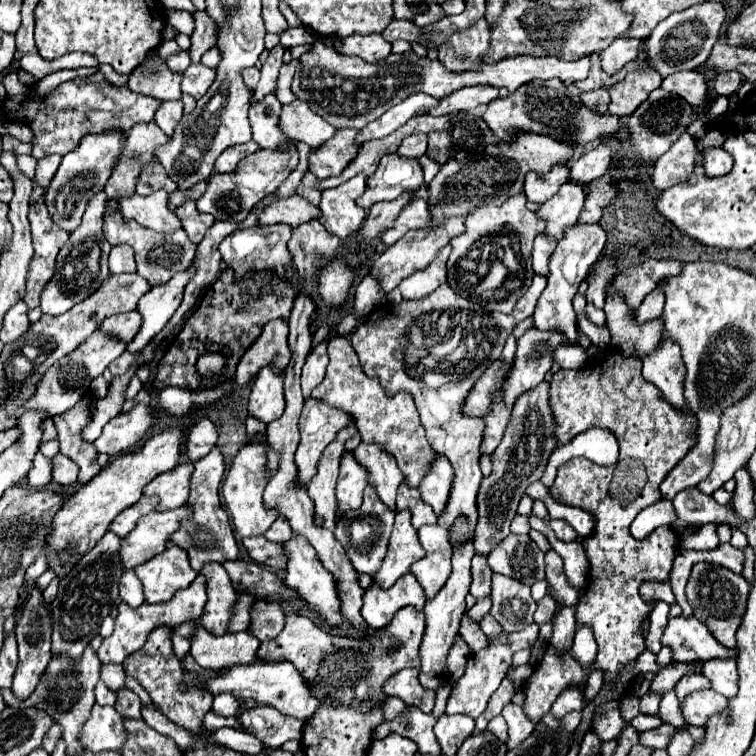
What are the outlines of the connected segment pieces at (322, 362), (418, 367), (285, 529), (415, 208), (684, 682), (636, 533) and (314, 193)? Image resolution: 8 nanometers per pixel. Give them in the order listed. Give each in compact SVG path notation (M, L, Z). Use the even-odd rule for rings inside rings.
M322 340L312 348L312 352L306 358L306 364L302 368L302 392L304 398L308 398L310 390L324 378L326 366L328 366L328 356L326 356L326 346L328 342Z
M534 276L532 286L518 300L516 308L510 314L502 314L488 312L482 306L458 296L450 286L442 284L430 296L416 300L416 308L412 312L412 324L416 322L416 344L412 342L412 348L416 348L416 354L406 352L410 342L404 342L406 332L400 330L398 320L394 316L382 316L380 308L372 316L368 316L352 334L352 346L360 358L364 372L368 376L380 378L380 384L388 394L404 390L414 396L416 408L428 434L428 442L454 466L456 476L450 500L444 514L438 518L438 524L450 528L458 516L468 516L472 534L466 534L456 542L466 542L473 538L478 518L476 497L482 480L478 460L480 442L484 436L484 420L464 414L464 398L468 396L468 390L472 390L472 384L476 384L476 378L480 378L480 374L484 374L484 370L492 362L496 362L496 358L500 358L506 338L514 332L518 322L532 314L544 288L546 278ZM444 344L456 344L456 348L448 356L444 356Z
M280 515L264 533L264 536L270 541L278 543L285 542L291 538L291 527L286 518Z
M414 198L398 216L394 226L382 234L382 240L392 246L396 244L408 230L430 230L432 228L432 214L426 198Z
M690 674L690 676L684 676L682 680L680 680L680 684L676 684L674 686L674 692L676 692L676 696L678 696L678 700L680 700L680 704L684 702L684 698L690 694L690 692L696 692L696 690L708 690L711 687L709 680L704 678L703 674Z
M660 500L636 516L636 520L630 526L630 532L634 538L646 538L646 534L656 530L658 526L674 524L676 520L678 520L678 514L676 514L672 502Z
M306 172L304 180L296 188L296 194L300 194L306 200L310 200L312 204L320 204L320 190L316 190L316 184L318 184L318 178L314 174Z

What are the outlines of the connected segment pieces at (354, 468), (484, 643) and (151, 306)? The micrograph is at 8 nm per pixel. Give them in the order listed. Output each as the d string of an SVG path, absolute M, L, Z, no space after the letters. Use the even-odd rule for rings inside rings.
M344 452L344 458L340 462L340 478L336 488L338 498L338 518L350 510L362 506L364 488L368 486L368 470L356 462L352 452Z
M466 614L462 618L462 626L460 626L460 636L464 638L464 642L468 642L468 646L472 648L472 652L476 650L486 650L488 648L488 636L478 628L478 626L470 626L466 630L466 622L472 622Z
M192 260L188 270L172 276L168 284L164 282L160 286L152 286L152 290L140 298L138 312L142 314L144 324L136 334L136 338L128 342L126 350L130 352L142 350L152 340L152 336L156 336L168 324L172 314L176 312L176 306L180 306L184 286L188 280L192 280L192 274L196 274L196 260Z

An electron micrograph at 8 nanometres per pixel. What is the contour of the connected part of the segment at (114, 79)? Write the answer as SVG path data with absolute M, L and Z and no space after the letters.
M98 64L98 70L108 78L108 82L112 82L114 86L126 86L128 82L128 74L116 74L114 70L112 70L112 66L104 66L104 64Z

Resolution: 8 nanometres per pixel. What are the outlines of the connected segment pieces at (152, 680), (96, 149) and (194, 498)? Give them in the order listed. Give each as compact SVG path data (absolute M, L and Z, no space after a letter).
M158 626L156 630L152 630L146 644L124 660L126 676L136 678L144 686L144 690L152 696L154 706L168 720L172 720L174 724L178 724L178 726L194 732L194 734L206 734L206 730L202 728L202 718L210 710L214 698L210 694L202 694L200 690L188 690L188 694L180 692L180 680L182 680L184 670L180 666L182 662L176 658L174 650L172 650L170 632L172 630L168 626Z
M124 132L90 134L90 136L84 136L80 140L76 150L68 152L62 158L58 172L54 174L50 186L44 192L44 202L48 206L52 222L56 222L68 234L72 234L76 230L76 226L80 224L80 218L84 214L88 198L94 192L104 188L104 184L106 184L106 180L110 176L110 170L114 168L114 164L118 160L118 154L120 154L122 146L124 146Z
M216 446L210 454L206 454L198 462L194 462L194 466L196 466L196 470L190 480L190 500L188 500L188 506L192 506L194 514L182 522L180 530L176 530L176 534L172 534L170 540L174 544L186 548L190 566L200 574L200 570L208 562L224 564L226 560L236 560L238 544L236 544L236 538L234 538L234 532L230 526L230 518L218 498L218 488L220 488L220 482L224 476L224 458L220 454L220 448Z

